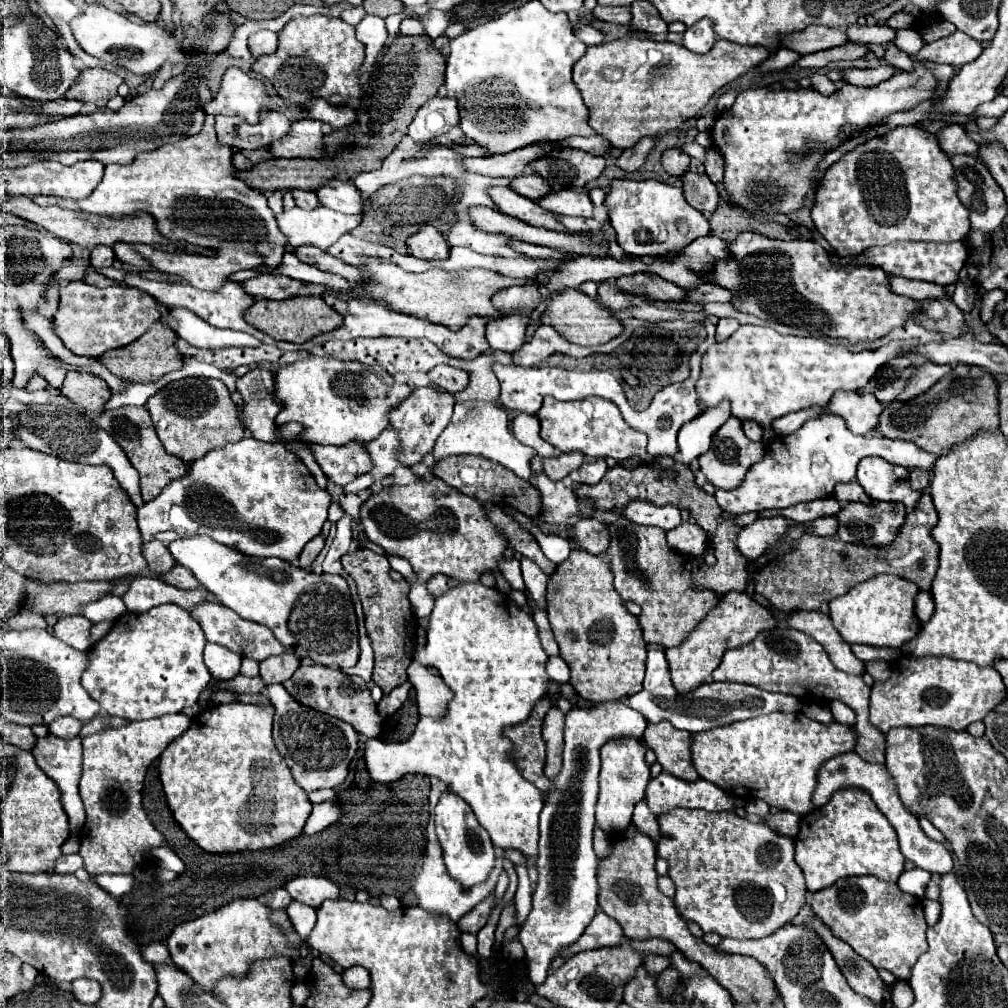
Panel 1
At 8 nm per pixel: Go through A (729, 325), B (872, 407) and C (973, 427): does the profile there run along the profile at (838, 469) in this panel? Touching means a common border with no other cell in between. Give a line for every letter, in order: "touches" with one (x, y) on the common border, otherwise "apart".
A: apart
B: touches (838, 414)
C: touches (906, 440)

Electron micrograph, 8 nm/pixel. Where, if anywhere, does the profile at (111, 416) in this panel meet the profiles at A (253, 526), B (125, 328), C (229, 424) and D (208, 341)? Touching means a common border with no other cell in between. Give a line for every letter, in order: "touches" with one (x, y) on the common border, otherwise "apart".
A: touches (168, 484)
B: apart
C: touches (160, 439)
D: apart

